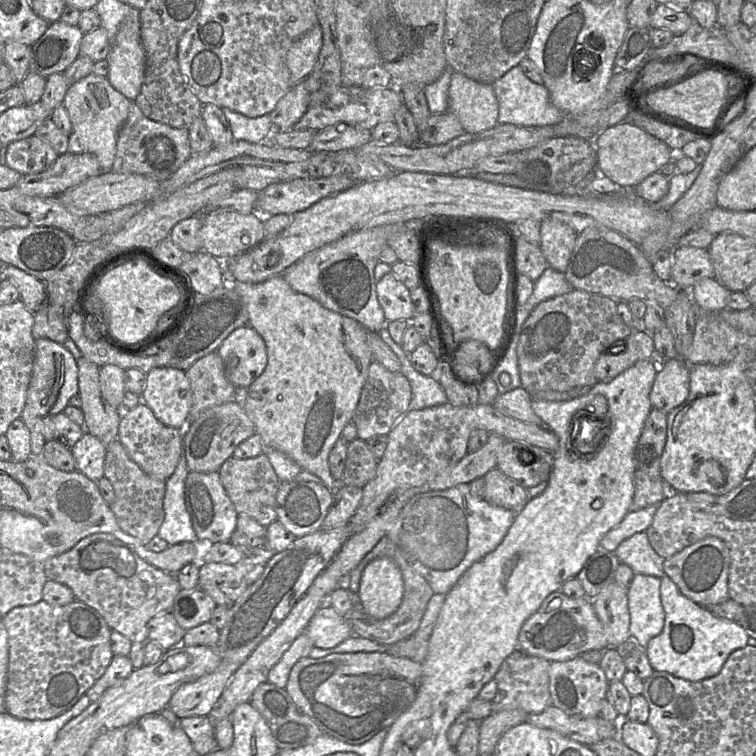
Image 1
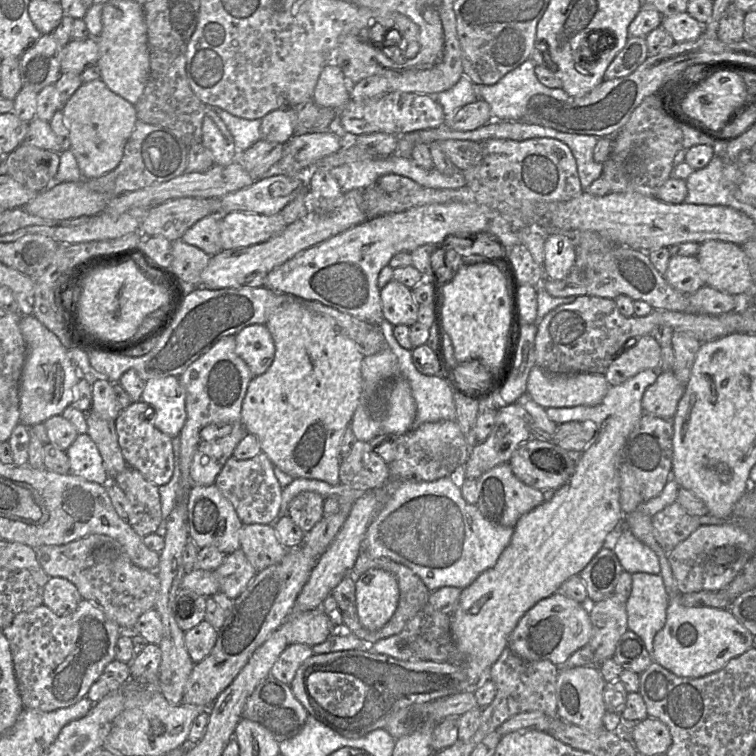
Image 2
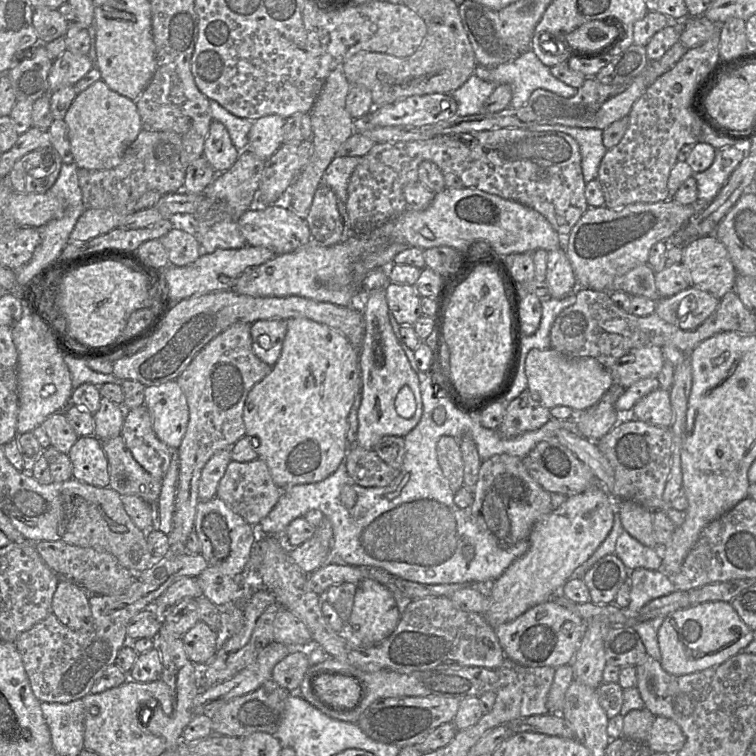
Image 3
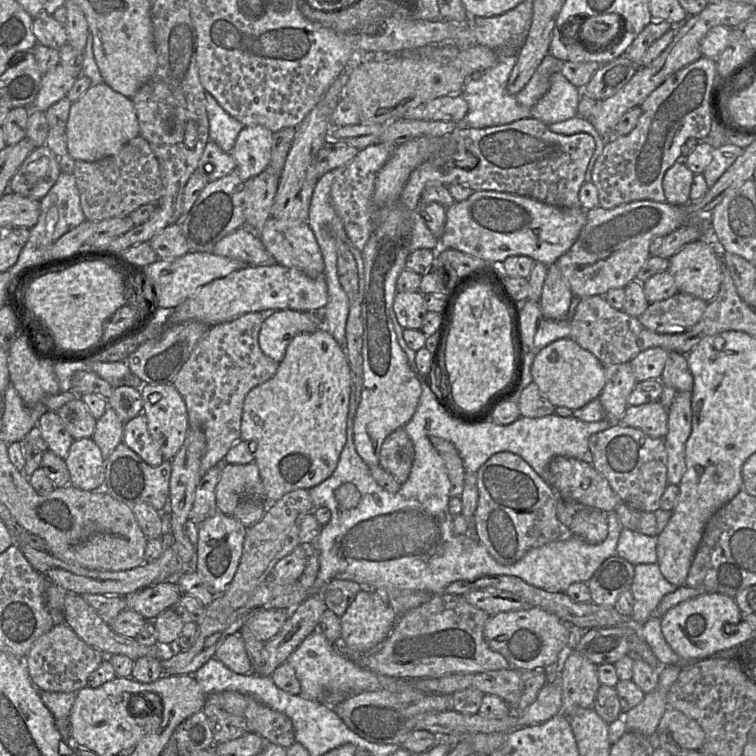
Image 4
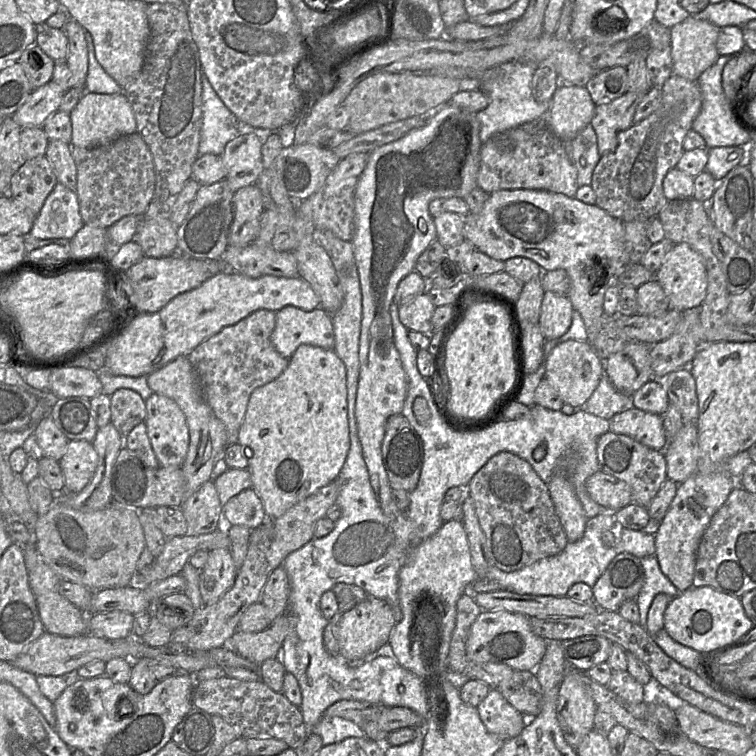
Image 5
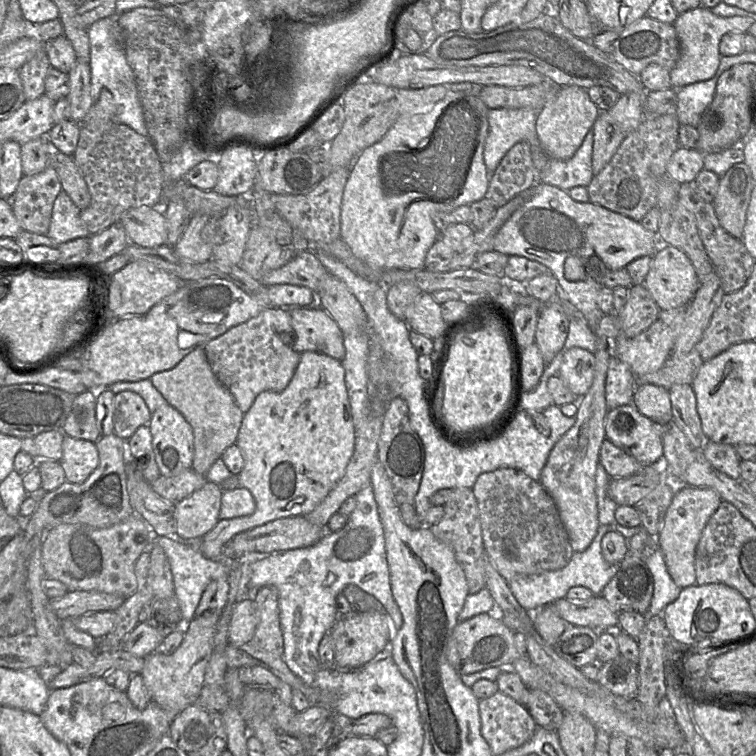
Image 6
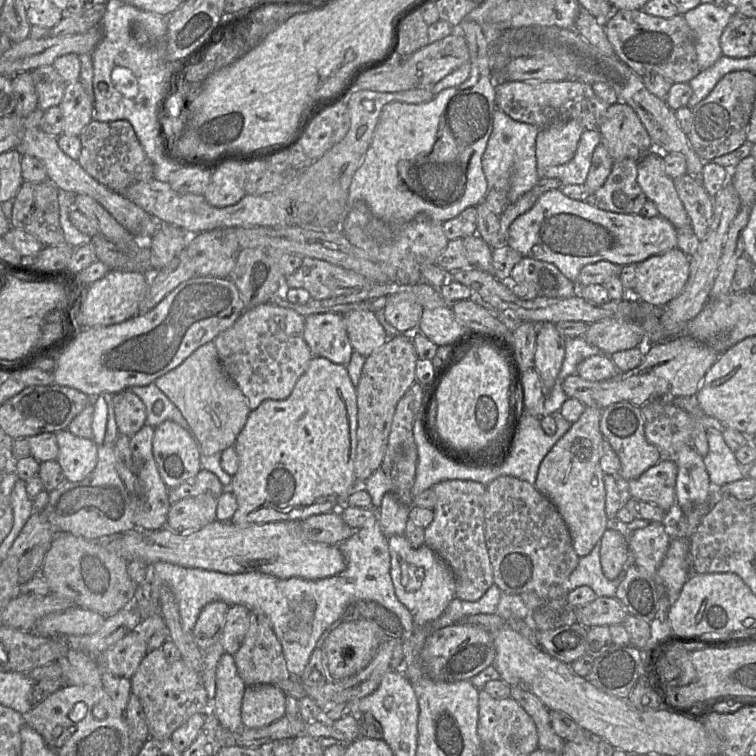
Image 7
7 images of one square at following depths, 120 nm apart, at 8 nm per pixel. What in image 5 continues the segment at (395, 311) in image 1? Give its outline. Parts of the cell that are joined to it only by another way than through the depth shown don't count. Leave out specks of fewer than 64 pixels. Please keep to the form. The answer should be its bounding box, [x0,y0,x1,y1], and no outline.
[398,293,438,335]

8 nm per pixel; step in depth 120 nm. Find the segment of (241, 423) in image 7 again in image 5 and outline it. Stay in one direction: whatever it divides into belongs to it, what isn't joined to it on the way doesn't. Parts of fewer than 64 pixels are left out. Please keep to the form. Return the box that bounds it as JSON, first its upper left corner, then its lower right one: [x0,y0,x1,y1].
[148,356,227,501]

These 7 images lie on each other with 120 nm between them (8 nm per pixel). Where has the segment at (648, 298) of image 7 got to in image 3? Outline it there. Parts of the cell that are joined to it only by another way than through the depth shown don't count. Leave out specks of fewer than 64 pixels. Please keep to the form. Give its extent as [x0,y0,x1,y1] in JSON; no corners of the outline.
[678,234,738,299]

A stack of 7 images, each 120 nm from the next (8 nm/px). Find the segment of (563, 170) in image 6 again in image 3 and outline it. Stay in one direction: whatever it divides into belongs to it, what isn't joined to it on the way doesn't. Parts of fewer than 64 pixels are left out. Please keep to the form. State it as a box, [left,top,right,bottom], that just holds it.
[527,125,607,183]

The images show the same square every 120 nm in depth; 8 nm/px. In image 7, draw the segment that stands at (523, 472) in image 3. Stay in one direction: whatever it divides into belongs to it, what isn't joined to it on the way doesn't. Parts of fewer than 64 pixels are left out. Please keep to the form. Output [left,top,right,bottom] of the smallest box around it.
[485,476,580,599]

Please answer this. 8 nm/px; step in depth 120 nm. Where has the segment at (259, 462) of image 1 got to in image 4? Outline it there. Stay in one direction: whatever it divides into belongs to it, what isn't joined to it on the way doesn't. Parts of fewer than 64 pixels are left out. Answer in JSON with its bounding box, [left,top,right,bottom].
[216,461,267,515]

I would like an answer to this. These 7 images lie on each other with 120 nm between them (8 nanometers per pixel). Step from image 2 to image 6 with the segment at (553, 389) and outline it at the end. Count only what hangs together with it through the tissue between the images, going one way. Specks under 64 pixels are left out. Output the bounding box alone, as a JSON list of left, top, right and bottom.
[558,347,596,397]

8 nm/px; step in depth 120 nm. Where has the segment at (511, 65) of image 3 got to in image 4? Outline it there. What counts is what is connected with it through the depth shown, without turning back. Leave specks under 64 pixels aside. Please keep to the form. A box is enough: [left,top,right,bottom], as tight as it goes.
[531,72,583,125]

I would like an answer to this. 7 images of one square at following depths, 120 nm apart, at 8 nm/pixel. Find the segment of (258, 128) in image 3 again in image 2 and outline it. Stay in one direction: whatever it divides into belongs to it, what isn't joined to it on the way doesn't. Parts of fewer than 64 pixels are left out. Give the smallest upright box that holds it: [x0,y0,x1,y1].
[261,108,296,144]

